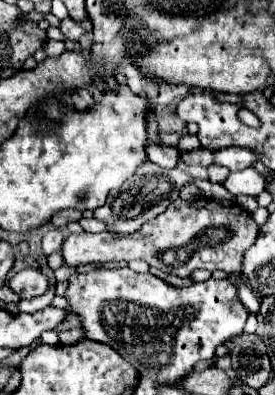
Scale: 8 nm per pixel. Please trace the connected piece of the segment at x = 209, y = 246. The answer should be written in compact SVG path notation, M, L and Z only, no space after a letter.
M173 200L169 208L145 222L141 230L131 236L113 236L107 232L101 234L69 234L63 242L63 262L67 266L81 264L99 264L99 262L131 262L145 260L149 266L155 266L163 272L177 274L187 278L195 268L205 270L223 270L227 274L241 272L241 256L249 244L257 238L257 224L251 220L249 212L239 206L221 206L215 200Z

